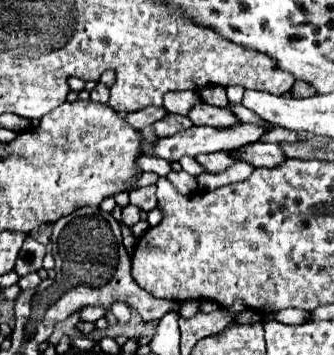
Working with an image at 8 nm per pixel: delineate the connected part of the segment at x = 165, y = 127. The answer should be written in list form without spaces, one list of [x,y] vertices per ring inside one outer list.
[[[169,113],[165,119],[157,121],[153,127],[155,127],[155,131],[157,131],[157,135],[159,135],[159,137],[171,137],[171,135],[175,135],[175,133],[183,131],[183,129],[189,129],[191,125],[193,125],[193,123],[189,121],[189,117]]]

